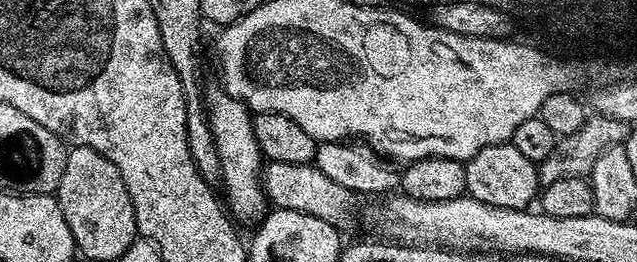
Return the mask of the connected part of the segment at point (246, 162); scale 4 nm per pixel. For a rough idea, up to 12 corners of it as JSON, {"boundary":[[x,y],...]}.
{"boundary":[[225,88],[209,90],[224,201],[240,220],[267,212],[254,117]]}

